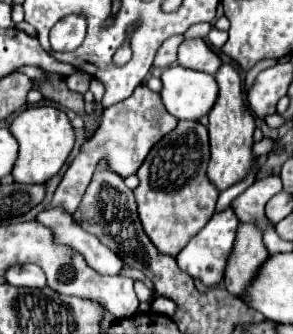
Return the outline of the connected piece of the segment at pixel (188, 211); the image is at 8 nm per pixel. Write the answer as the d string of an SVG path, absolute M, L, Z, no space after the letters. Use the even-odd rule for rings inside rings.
M179 120L175 130L163 136L139 168L139 186L133 190L145 234L161 254L177 256L187 242L211 220L219 190L207 180L209 136L201 122Z

